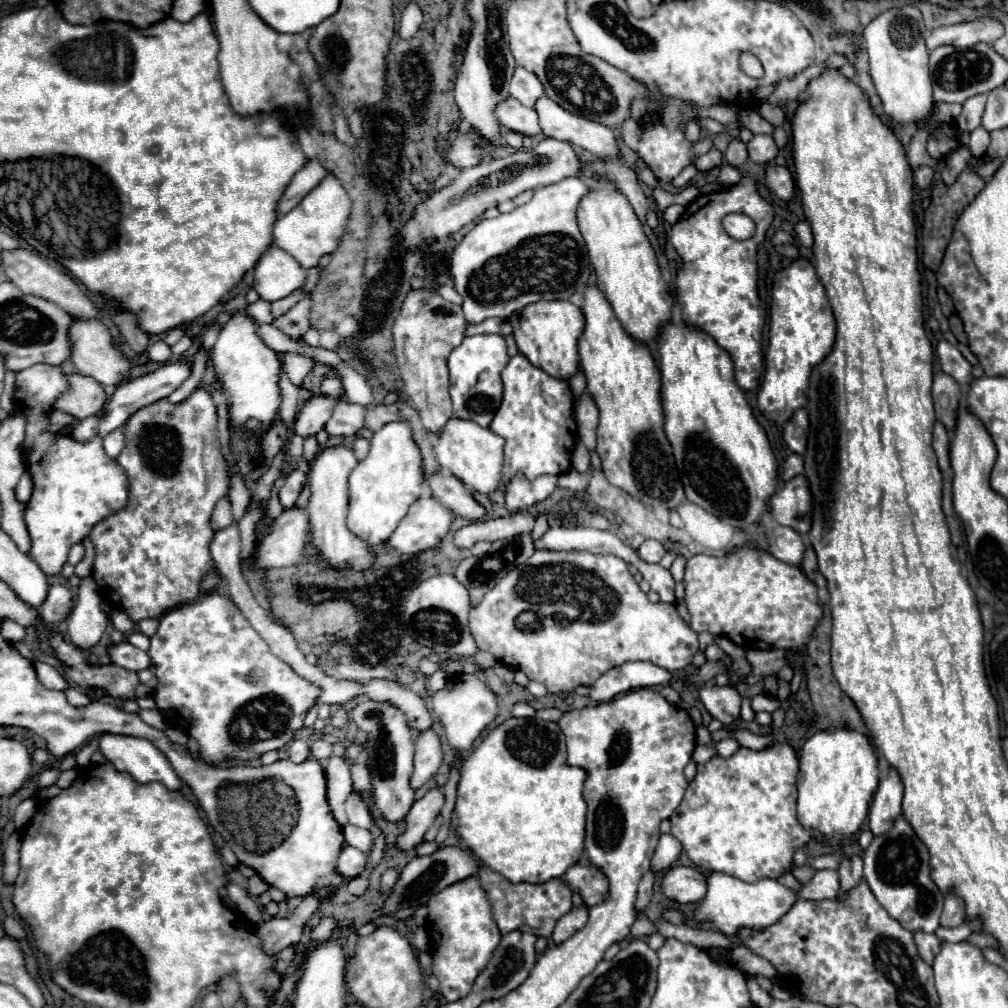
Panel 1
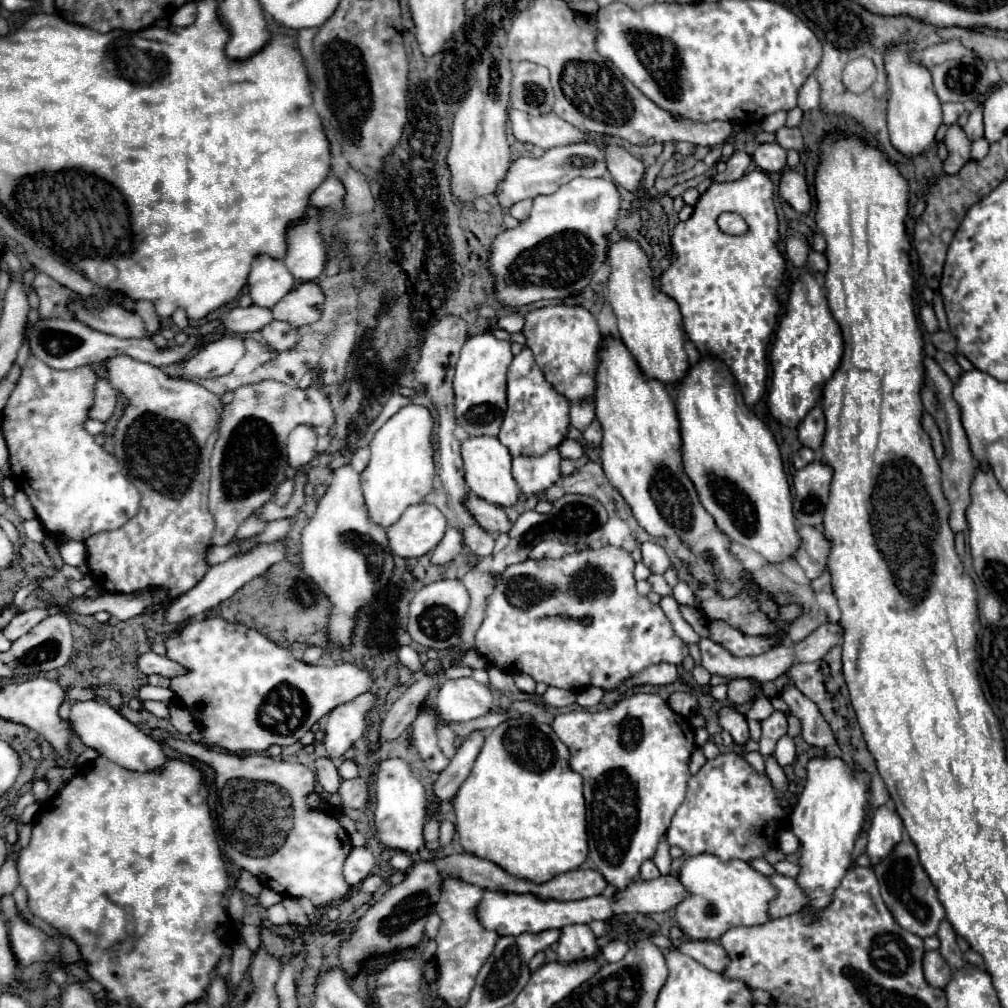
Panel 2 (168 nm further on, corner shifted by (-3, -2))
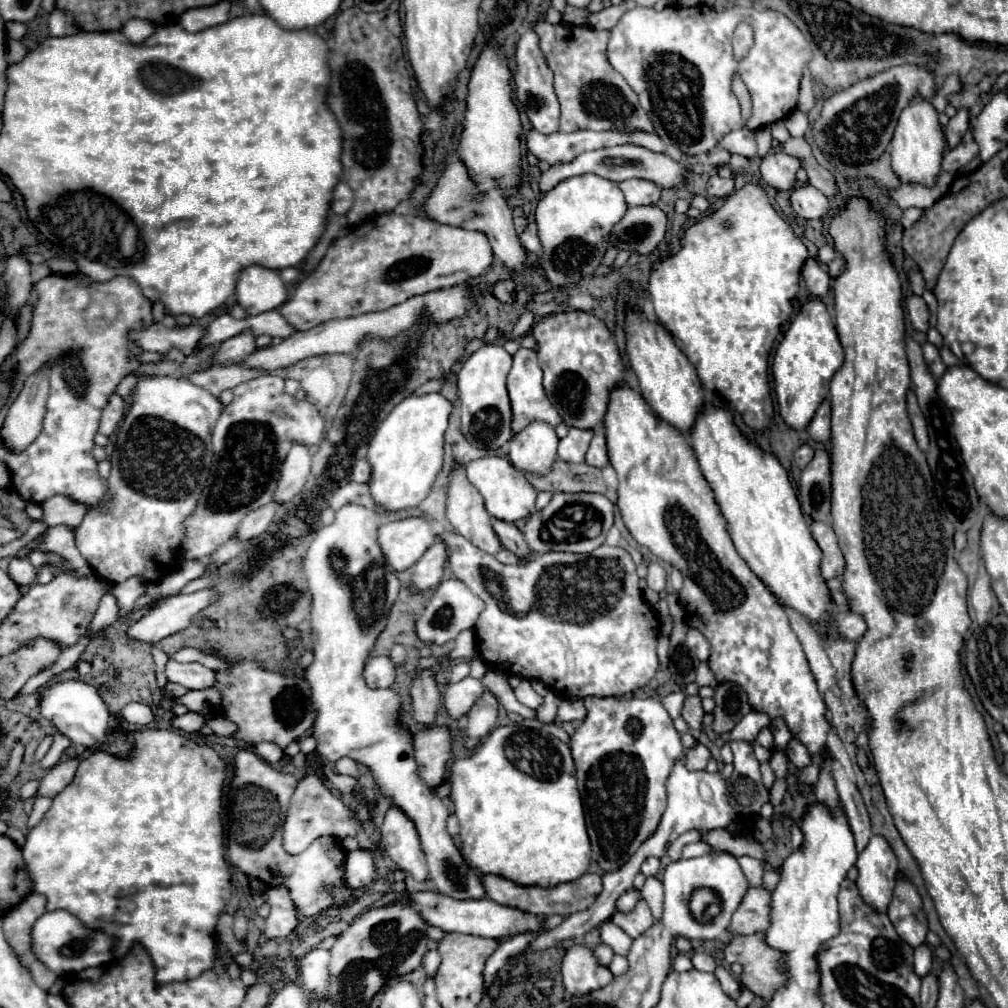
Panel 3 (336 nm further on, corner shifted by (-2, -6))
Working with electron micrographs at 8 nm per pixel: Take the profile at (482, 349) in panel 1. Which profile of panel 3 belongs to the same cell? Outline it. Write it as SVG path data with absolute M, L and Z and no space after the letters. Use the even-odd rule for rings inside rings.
M485 344L473 352L459 370L459 400L463 410L463 436L469 444L481 450L497 450L505 446L511 432L511 402L505 388L507 374L511 370L511 356L501 344Z

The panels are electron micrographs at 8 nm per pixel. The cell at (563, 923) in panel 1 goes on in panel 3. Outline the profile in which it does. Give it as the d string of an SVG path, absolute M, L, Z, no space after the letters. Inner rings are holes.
M573 946L567 950L561 966L563 986L571 996L585 996L593 990L607 986L613 974L599 966L597 958L587 946Z

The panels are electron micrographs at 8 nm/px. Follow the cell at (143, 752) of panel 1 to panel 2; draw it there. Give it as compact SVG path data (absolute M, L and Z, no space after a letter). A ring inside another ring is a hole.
M88 700L88 702L78 702L72 706L70 712L70 722L74 728L74 734L80 736L80 740L88 746L98 750L102 756L108 760L116 762L118 766L134 772L160 772L166 764L166 754L154 738L150 738L146 732L142 732L136 724L128 722L118 710L114 710L108 704Z

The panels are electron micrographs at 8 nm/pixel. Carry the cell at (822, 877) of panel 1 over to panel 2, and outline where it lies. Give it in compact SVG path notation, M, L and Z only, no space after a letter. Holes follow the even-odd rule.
M776 874L770 876L770 882L778 888L778 898L770 904L770 918L782 918L794 914L810 902L808 894L798 886L796 878Z

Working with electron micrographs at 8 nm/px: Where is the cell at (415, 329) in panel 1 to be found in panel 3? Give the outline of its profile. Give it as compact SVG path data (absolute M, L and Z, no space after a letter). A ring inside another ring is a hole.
M453 468L447 492L447 518L461 536L469 538L477 548L497 554L501 550L499 538L493 530L493 518L485 510L481 494L473 490L465 470Z

